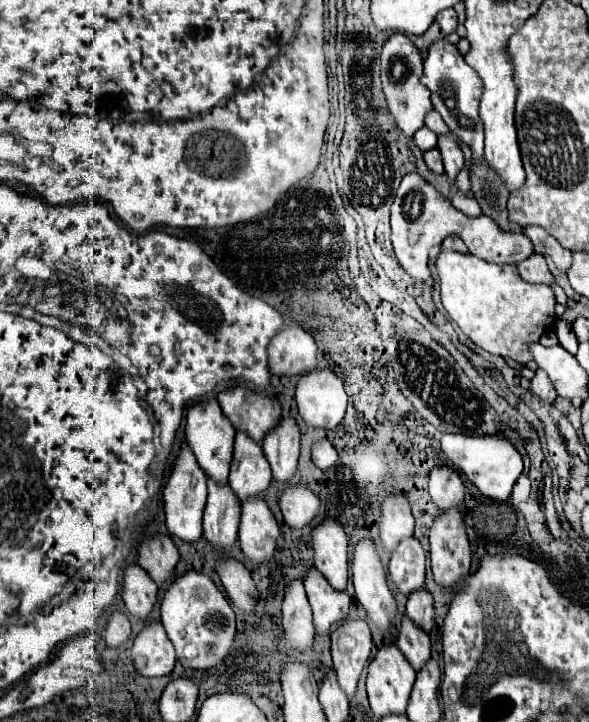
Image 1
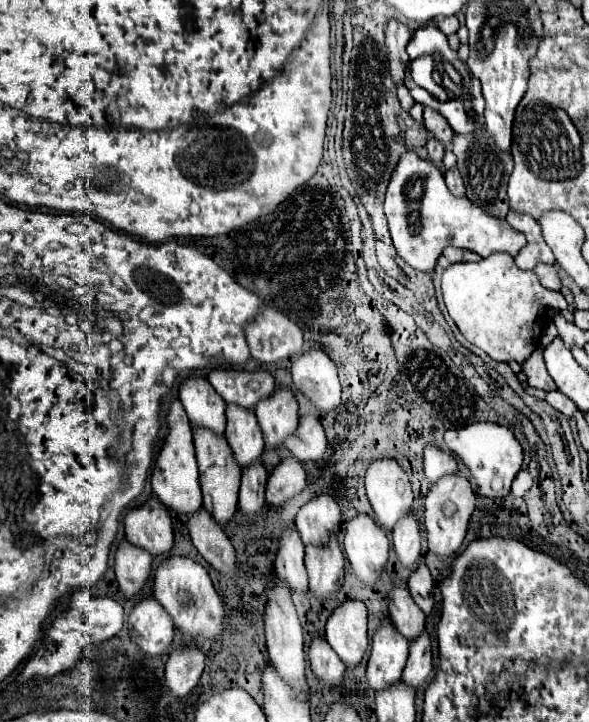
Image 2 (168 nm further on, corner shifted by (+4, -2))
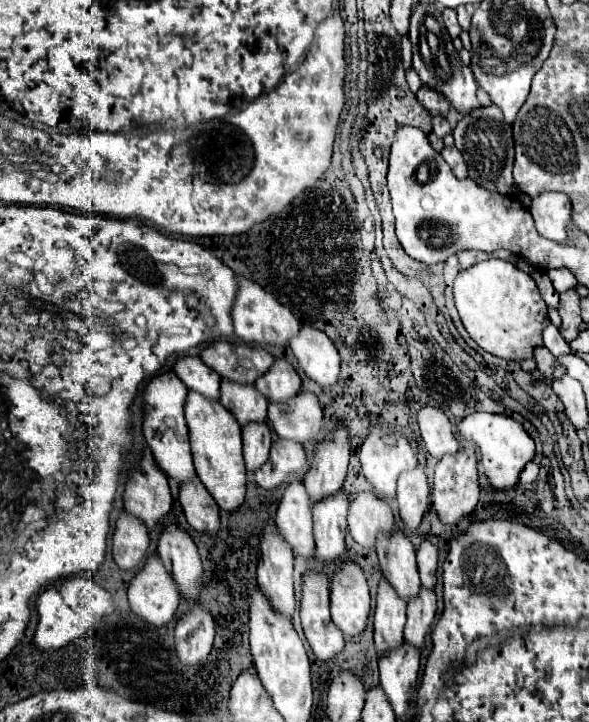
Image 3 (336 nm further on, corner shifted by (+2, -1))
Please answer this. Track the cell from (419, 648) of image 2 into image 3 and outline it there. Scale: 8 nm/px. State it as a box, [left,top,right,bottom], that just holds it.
[405,590,435,648]

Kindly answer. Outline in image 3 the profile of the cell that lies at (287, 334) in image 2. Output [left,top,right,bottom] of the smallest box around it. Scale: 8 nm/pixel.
[231,278,299,346]

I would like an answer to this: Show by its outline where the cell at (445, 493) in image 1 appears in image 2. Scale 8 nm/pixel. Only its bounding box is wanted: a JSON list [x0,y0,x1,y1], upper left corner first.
[425,445,457,485]

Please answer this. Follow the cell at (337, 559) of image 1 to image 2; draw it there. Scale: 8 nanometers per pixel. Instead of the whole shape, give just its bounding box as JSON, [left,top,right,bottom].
[295,495,341,547]

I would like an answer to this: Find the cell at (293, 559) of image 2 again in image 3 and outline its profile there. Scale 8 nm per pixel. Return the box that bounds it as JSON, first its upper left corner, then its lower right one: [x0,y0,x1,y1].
[275,478,315,558]

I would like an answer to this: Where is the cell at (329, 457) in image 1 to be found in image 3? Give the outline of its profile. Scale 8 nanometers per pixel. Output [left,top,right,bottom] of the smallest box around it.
[267,388,323,442]

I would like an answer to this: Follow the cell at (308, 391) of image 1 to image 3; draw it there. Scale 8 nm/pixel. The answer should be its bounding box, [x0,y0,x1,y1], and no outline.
[289,324,339,386]

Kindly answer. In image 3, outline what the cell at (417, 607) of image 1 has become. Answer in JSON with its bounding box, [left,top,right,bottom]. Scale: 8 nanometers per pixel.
[417,540,439,588]

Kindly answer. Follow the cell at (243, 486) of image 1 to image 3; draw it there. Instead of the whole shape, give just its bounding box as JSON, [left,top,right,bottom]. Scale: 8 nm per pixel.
[219,380,267,424]

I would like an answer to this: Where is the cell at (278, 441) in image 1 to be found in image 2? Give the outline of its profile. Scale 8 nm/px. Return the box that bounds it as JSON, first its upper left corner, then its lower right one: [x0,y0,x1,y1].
[255,389,299,449]

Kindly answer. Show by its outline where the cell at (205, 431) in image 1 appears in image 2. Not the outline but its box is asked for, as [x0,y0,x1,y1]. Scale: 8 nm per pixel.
[179,379,225,435]

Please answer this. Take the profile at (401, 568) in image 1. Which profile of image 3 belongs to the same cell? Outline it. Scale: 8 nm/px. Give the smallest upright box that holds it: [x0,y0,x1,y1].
[397,466,429,532]

